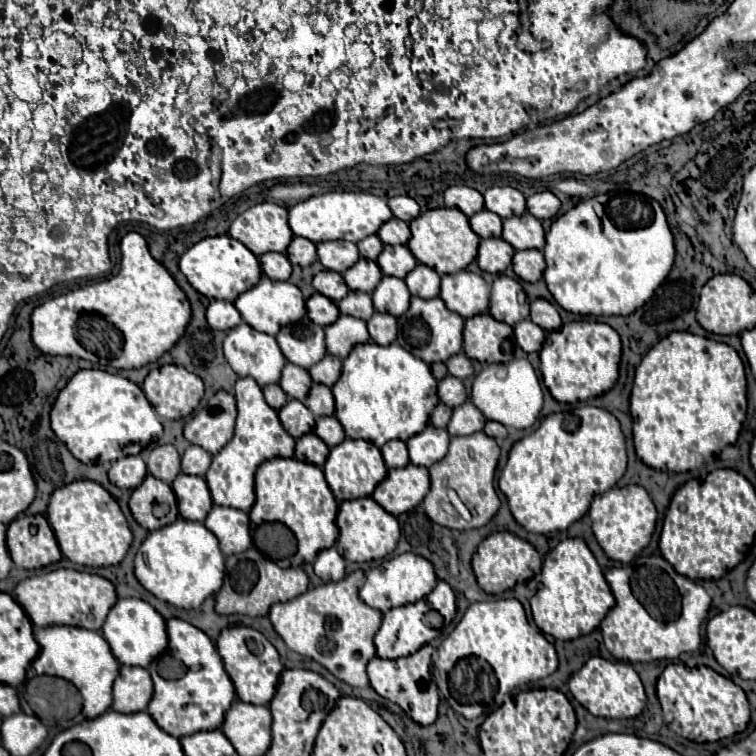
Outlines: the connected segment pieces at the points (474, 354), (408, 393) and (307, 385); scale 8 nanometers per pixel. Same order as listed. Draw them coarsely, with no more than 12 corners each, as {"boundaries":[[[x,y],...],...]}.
{"boundaries":[[[478,314],[464,324],[464,352],[482,364],[508,362],[512,326]],[[400,344],[352,348],[332,388],[348,438],[426,428],[430,366]],[[286,362],[280,386],[304,402],[312,388],[306,368]]]}

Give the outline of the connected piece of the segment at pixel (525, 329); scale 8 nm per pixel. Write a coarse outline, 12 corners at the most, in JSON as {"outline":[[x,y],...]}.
{"outline":[[528,318],[514,326],[518,346],[540,352],[546,332]]}

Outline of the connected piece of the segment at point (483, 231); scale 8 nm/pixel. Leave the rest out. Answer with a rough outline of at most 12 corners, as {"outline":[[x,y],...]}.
{"outline":[[490,210],[470,216],[480,238],[502,238],[503,219]]}

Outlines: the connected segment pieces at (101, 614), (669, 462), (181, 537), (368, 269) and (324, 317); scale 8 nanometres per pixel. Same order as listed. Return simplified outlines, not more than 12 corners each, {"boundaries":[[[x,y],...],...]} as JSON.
{"boundaries":[[[68,568],[22,580],[34,626],[100,630],[114,584]],[[672,332],[630,394],[638,458],[696,470],[734,444],[746,372]],[[178,518],[134,560],[156,598],[198,608],[224,582],[224,556],[202,524]],[[360,258],[344,272],[350,290],[372,294],[382,278],[374,260]],[[314,292],[306,300],[308,318],[320,326],[338,320],[336,302]]]}

